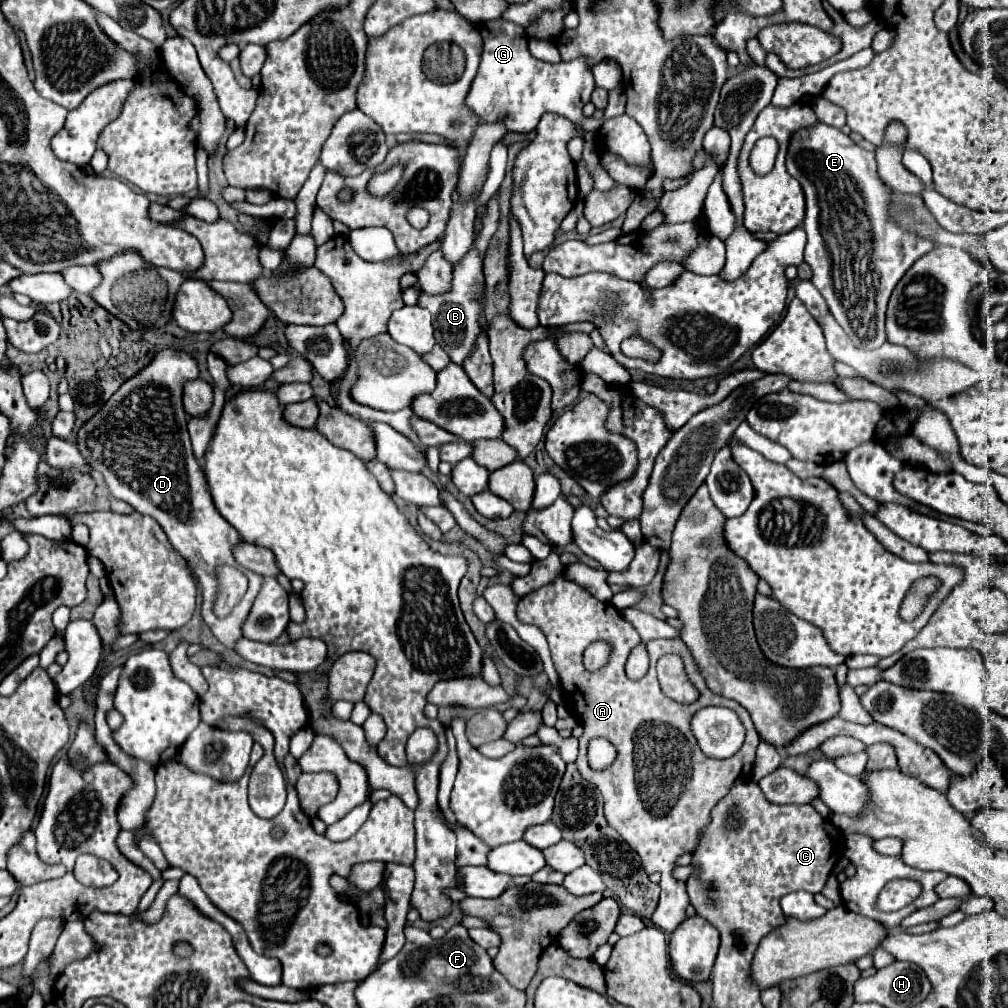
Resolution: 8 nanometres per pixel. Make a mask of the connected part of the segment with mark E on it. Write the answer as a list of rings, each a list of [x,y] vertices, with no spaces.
[[[815,124],[801,128],[793,134],[789,150],[787,150],[787,172],[801,184],[805,192],[805,232],[807,232],[807,246],[805,246],[805,262],[813,270],[811,282],[825,298],[833,318],[839,326],[851,336],[853,344],[863,350],[879,348],[885,336],[885,308],[891,296],[891,290],[901,280],[901,276],[911,268],[915,260],[923,254],[933,250],[933,242],[911,232],[905,232],[891,220],[887,220],[887,200],[889,188],[877,176],[877,162],[875,152],[867,152],[859,148],[849,136],[845,136],[839,128],[827,124]]]

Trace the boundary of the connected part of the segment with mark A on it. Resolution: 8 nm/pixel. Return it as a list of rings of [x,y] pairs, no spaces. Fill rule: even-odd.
[[[565,576],[523,596],[517,606],[517,618],[523,624],[539,626],[547,636],[551,658],[561,680],[563,702],[567,702],[567,708],[571,708],[573,716],[583,726],[577,758],[579,774],[601,792],[609,826],[613,826],[631,850],[639,854],[643,870],[661,872],[661,900],[651,922],[665,934],[671,934],[687,918],[685,910],[689,906],[685,884],[672,877],[675,858],[693,852],[699,830],[709,822],[713,804],[731,790],[741,772],[745,774],[745,780],[751,778],[757,732],[749,712],[737,702],[725,700],[705,688],[691,652],[679,638],[651,640],[651,650],[647,650],[651,660],[647,676],[637,682],[629,680],[625,676],[625,662],[631,650],[641,642],[637,630],[623,620],[615,606],[599,602],[585,592],[585,588],[569,582]],[[601,640],[613,648],[611,656],[601,670],[589,672],[583,664],[583,652],[589,644]],[[665,654],[677,654],[685,660],[687,678],[699,690],[695,704],[677,704],[659,692],[655,664]],[[703,706],[725,706],[741,718],[747,736],[735,756],[727,760],[711,760],[697,748],[697,740],[689,732],[689,718]],[[595,736],[607,738],[619,752],[615,764],[605,772],[593,772],[587,764],[587,742]]]

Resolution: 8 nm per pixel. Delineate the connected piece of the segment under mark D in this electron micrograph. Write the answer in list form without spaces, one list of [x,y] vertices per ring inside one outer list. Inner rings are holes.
[[[173,348],[159,350],[153,356],[153,360],[145,368],[141,368],[141,372],[137,372],[129,380],[125,380],[125,384],[119,386],[119,390],[97,410],[97,414],[93,414],[93,418],[87,420],[77,430],[75,444],[77,444],[79,452],[83,454],[83,458],[87,460],[89,468],[97,470],[103,476],[113,498],[131,504],[135,512],[151,516],[153,520],[159,522],[159,526],[169,536],[173,548],[187,560],[191,574],[197,578],[197,582],[201,586],[201,592],[203,592],[201,614],[203,614],[205,624],[209,626],[209,630],[215,634],[215,638],[221,644],[225,644],[227,648],[233,648],[235,640],[241,638],[241,624],[243,624],[245,616],[249,614],[249,608],[253,606],[253,600],[257,596],[257,590],[261,588],[263,578],[259,574],[243,568],[233,558],[231,548],[235,544],[239,544],[241,538],[239,538],[237,530],[217,512],[211,492],[209,492],[207,478],[203,474],[203,468],[199,466],[199,462],[195,460],[193,450],[191,450],[191,442],[189,442],[189,434],[187,434],[187,414],[183,410],[183,386],[185,386],[185,382],[195,380],[197,374],[199,374],[197,364],[189,354],[173,350]],[[221,564],[235,566],[237,570],[241,570],[249,578],[247,594],[233,608],[233,612],[223,620],[213,614],[213,600],[215,600],[215,592],[217,592],[215,568]]]

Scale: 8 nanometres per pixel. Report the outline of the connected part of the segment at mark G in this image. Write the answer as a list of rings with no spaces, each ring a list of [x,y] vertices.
[[[503,20],[483,22],[479,24],[479,32],[483,36],[483,58],[465,102],[481,122],[503,120],[509,132],[527,134],[535,130],[541,114],[555,112],[569,120],[581,120],[585,124],[585,132],[589,132],[599,129],[605,120],[625,112],[626,96],[621,88],[616,88],[610,91],[608,113],[601,121],[583,116],[581,110],[591,100],[591,92],[595,90],[593,74],[585,68],[585,60],[571,60],[565,64],[541,62],[529,54],[525,30]]]

